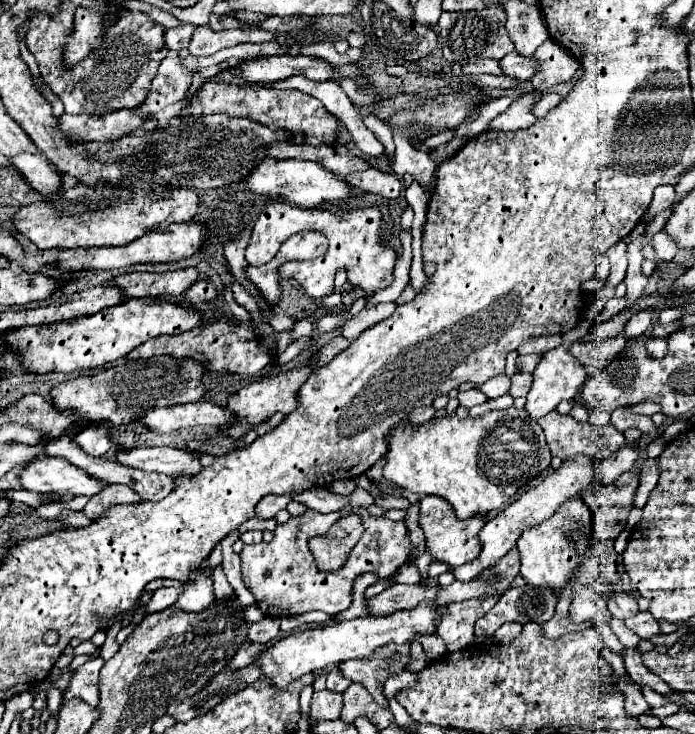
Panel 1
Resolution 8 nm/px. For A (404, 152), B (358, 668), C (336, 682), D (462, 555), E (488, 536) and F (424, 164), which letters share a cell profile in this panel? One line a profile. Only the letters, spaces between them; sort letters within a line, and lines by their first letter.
A F
B
C
D
E

